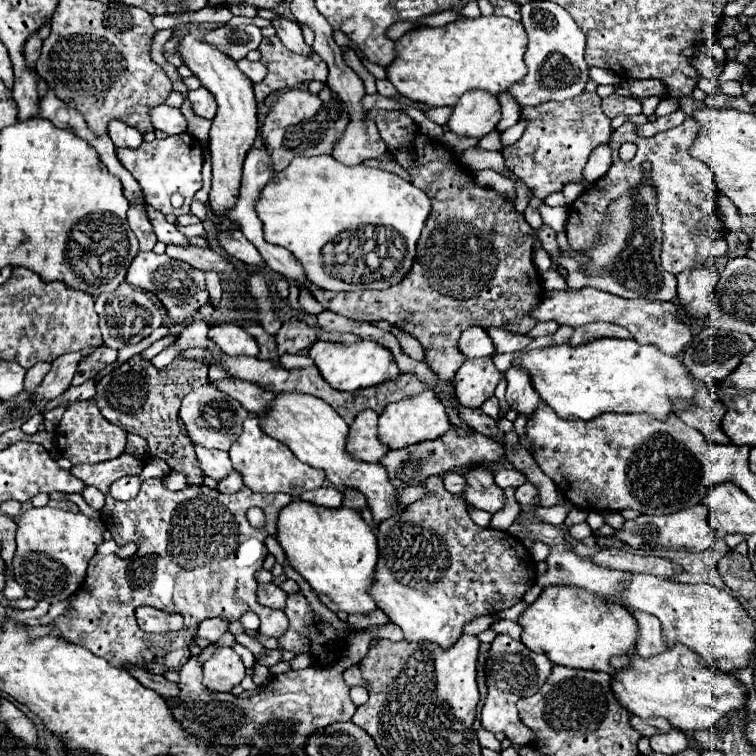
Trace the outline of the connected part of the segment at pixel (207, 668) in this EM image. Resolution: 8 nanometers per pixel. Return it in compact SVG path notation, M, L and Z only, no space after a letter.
M218 647L218 651L204 663L204 687L220 693L232 691L246 677L246 667L232 647Z

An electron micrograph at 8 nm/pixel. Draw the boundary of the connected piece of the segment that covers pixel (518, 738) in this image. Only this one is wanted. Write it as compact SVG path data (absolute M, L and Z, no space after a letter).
M496 635L496 639L490 645L488 651L488 661L486 661L486 685L488 685L488 695L482 705L482 727L498 733L502 731L506 739L510 739L512 745L530 745L534 741L534 733L520 721L516 701L522 697L530 697L548 679L552 671L552 663L546 655L532 653L524 643L514 641L508 635Z

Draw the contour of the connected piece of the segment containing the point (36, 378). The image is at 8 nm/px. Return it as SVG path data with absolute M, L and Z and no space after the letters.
M38 363L38 365L30 367L26 373L26 379L24 379L24 389L34 391L42 383L42 379L48 371L50 371L50 363Z

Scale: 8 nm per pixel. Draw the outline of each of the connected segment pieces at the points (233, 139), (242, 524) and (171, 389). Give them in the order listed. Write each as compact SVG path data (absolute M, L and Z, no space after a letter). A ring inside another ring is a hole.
M190 27L190 33L186 33L180 39L180 53L184 59L184 65L192 69L192 73L200 79L202 87L206 87L218 103L218 113L212 121L210 129L210 139L208 139L208 149L210 149L210 159L212 159L212 189L210 189L210 207L214 215L224 215L232 203L236 203L236 195L240 195L240 179L242 179L242 165L246 159L246 153L250 151L256 135L258 135L258 119L256 119L256 99L252 91L252 81L238 69L236 61L232 61L228 55L222 55L216 47L200 41L208 31L206 29L196 29Z
M130 453L96 465L82 463L72 467L74 477L106 495L100 519L112 533L116 545L122 547L134 541L138 543L138 551L130 559L120 559L118 555L94 555L82 587L70 597L70 609L54 619L50 635L86 647L114 667L142 667L156 675L164 675L170 669L178 671L190 659L188 645L196 637L200 621L208 617L236 621L246 611L252 611L262 621L262 635L280 637L288 629L288 619L284 611L258 605L258 583L254 573L262 569L264 557L268 555L264 539L276 533L278 511L286 507L292 497L286 493L268 493L264 497L248 487L242 487L232 495L224 495L204 485L168 491L162 479L146 479L142 481L136 499L116 501L110 495L110 485L120 477L140 475L142 467L144 461ZM250 507L260 507L264 511L264 529L254 529L248 523L246 511ZM142 605L166 613L180 613L184 617L184 627L176 633L144 633L134 617L134 611Z
M134 355L130 361L114 369L110 375L102 377L96 385L96 403L102 415L122 427L128 433L136 433L148 441L150 453L168 463L168 467L176 473L184 473L188 485L202 485L204 473L198 465L192 441L180 431L178 425L178 409L180 401L192 389L204 385L208 381L208 367L200 361L174 359L172 371L160 371L150 361Z

